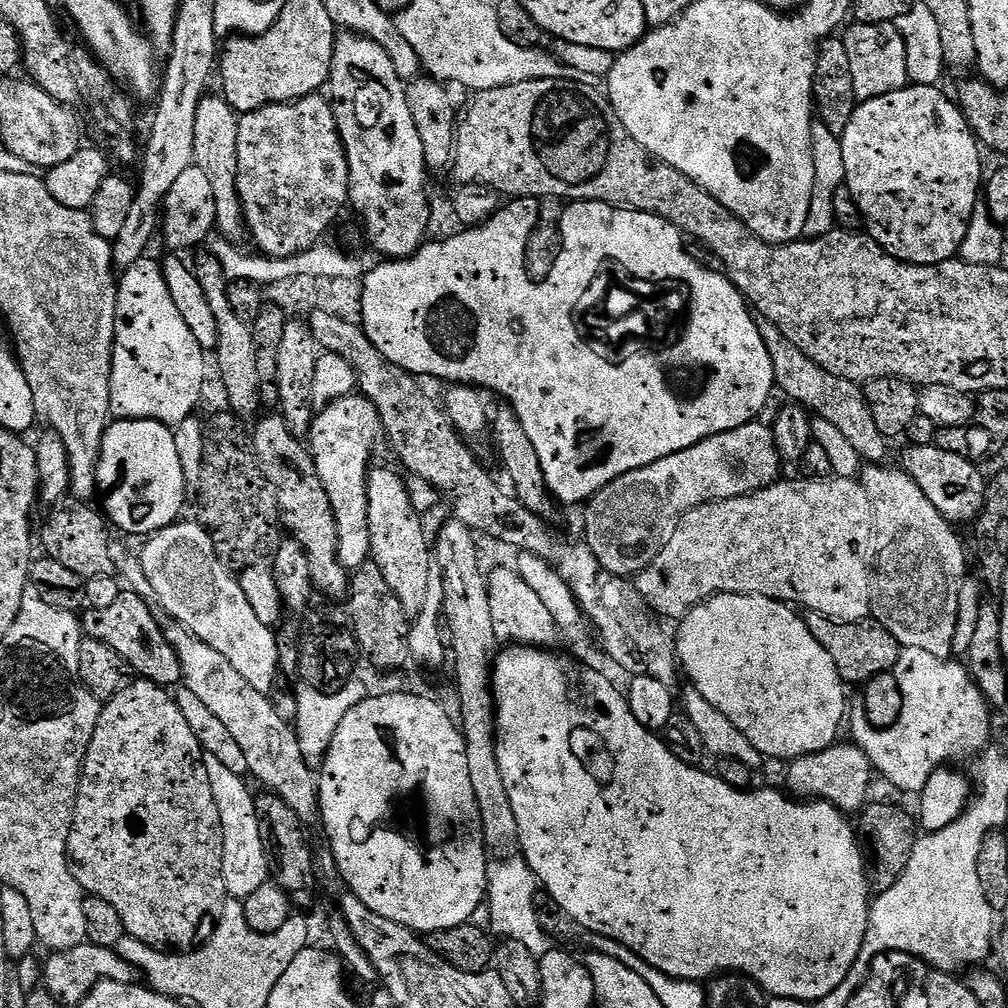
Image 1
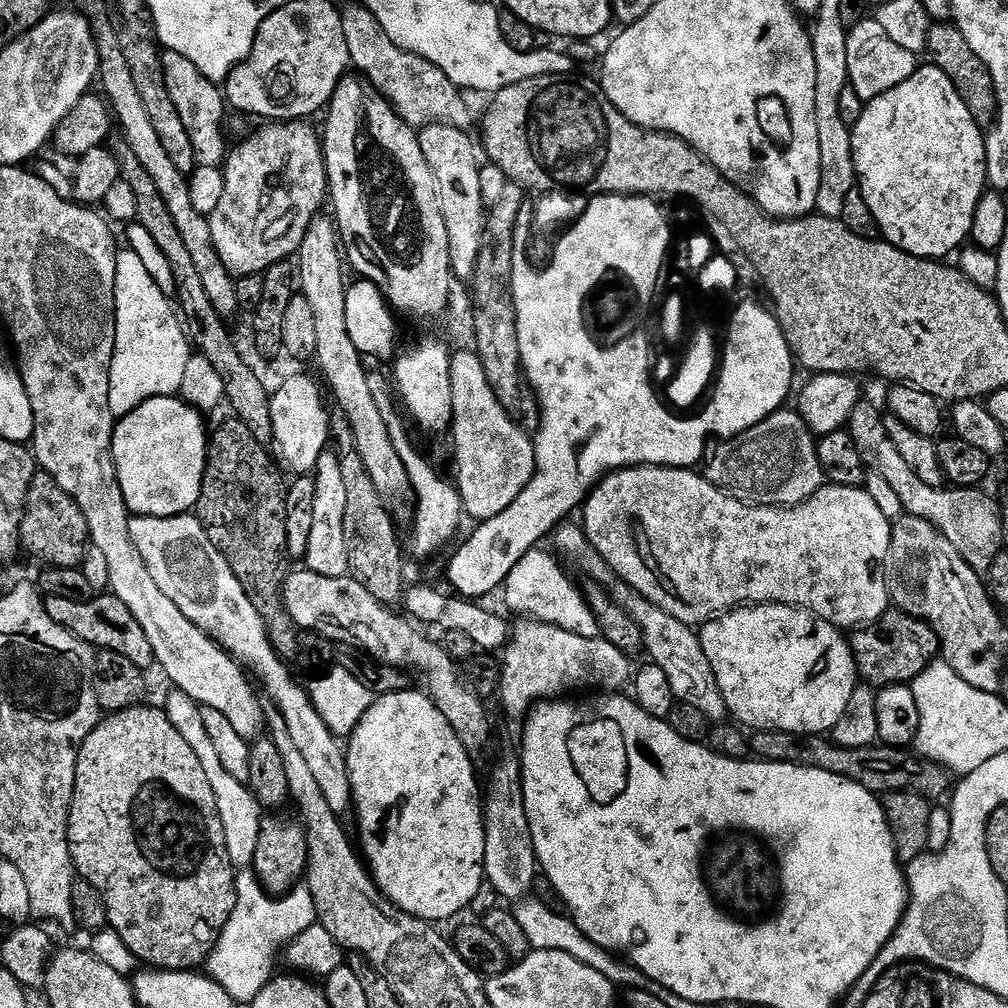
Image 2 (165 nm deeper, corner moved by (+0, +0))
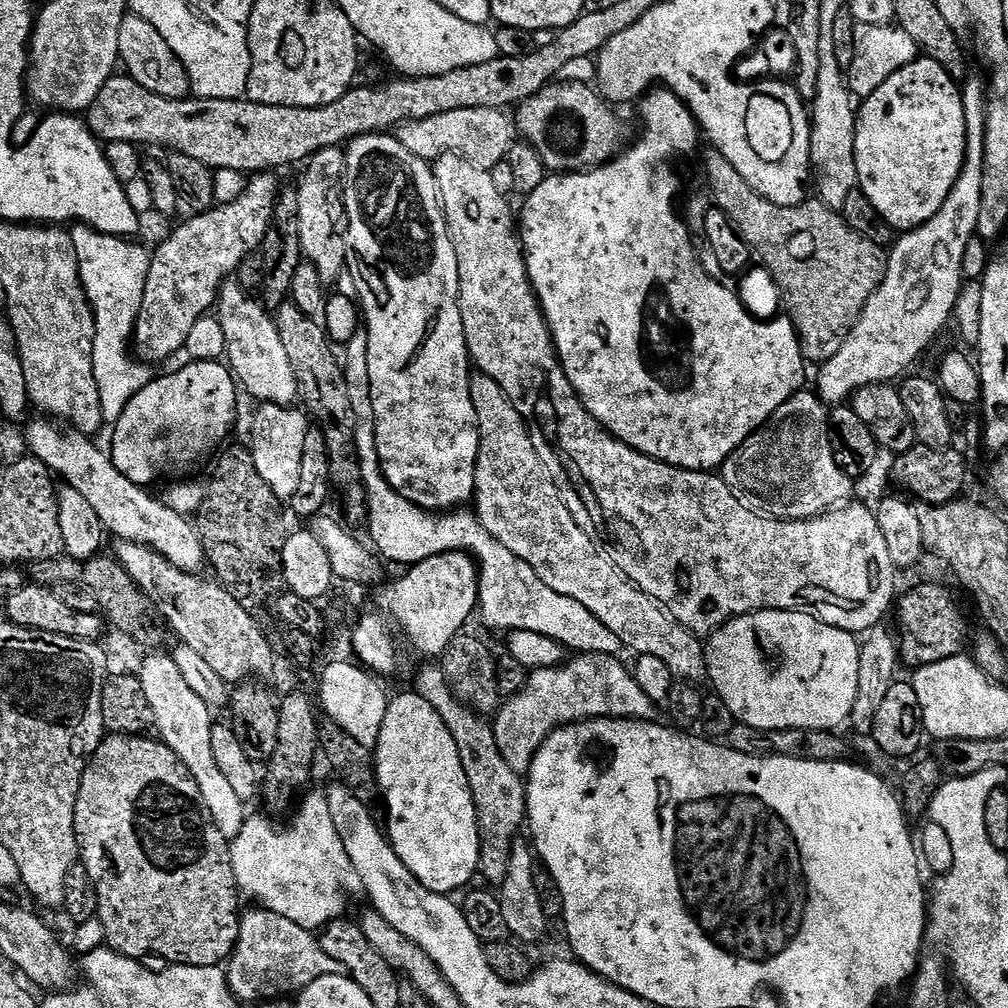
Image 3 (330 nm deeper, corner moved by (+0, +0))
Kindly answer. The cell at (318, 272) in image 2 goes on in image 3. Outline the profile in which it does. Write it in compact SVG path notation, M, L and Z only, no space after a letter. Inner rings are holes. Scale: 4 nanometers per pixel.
M343 147L326 148L321 152L315 152L307 161L303 169L304 177L296 188L298 194L298 235L302 238L302 256L307 263L318 270L318 278L322 278L325 286L335 285L339 274L345 270L348 259L348 215L344 205L344 153Z

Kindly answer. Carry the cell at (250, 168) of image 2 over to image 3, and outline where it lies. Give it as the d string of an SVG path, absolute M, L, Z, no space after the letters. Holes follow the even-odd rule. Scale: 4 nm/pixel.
M258 172L255 173L245 183L244 189L242 190L242 194L239 196L237 200L232 204L216 204L212 207L208 212L202 212L196 215L193 215L191 218L193 220L188 220L185 224L180 224L176 229L173 230L172 233L169 234L168 237L165 238L164 241L160 244L160 249L157 252L153 251L151 253L152 257L152 265L150 266L150 270L148 271L148 277L146 278L146 290L144 291L144 305L142 306L142 310L140 311L140 316L136 319L136 330L134 333L134 348L136 348L140 353L138 353L139 359L143 361L143 363L149 366L156 366L156 363L159 360L168 360L172 355L177 351L178 353L183 349L184 343L186 342L186 337L190 335L190 329L194 327L194 322L198 322L198 318L200 316L209 315L210 309L208 308L217 303L218 297L220 295L220 289L224 287L226 281L235 273L236 268L243 262L246 257L252 253L255 253L257 249L261 247L264 243L264 239L266 238L266 234L268 233L269 228L272 226L272 215L274 214L274 210L276 209L276 198L280 195L280 189L282 187L281 181L278 182L275 180L275 175L272 172Z

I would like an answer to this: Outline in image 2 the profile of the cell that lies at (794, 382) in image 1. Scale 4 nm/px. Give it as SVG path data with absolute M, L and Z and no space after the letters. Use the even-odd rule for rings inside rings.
M861 402L850 414L846 430L854 438L854 446L858 446L858 454L865 465L875 475L882 477L898 494L902 502L904 512L910 516L917 516L926 522L930 522L944 535L946 542L962 554L962 558L979 574L985 574L990 570L998 554L1005 547L1006 537L1002 534L1002 518L1000 517L1000 505L992 500L986 493L980 492L979 487L958 488L955 486L926 486L914 470L903 460L902 454L898 454L898 446L890 442L886 434L882 412L879 412L872 404Z

